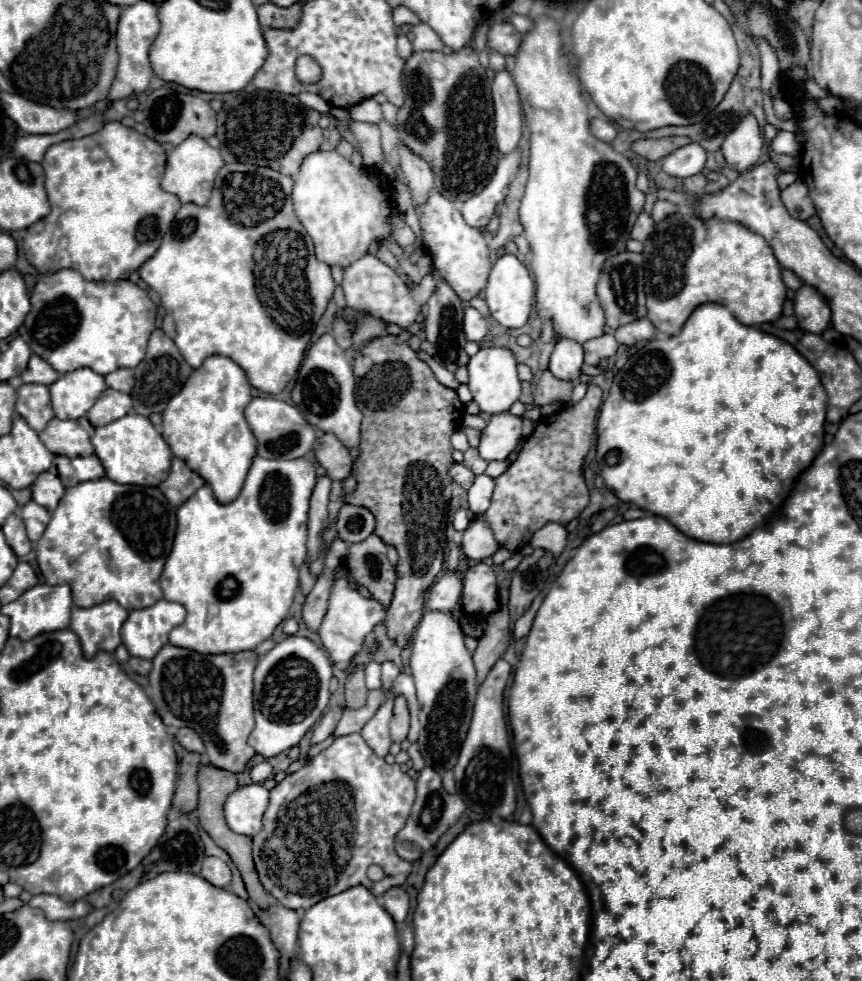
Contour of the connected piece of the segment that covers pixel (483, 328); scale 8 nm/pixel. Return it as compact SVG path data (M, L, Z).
M468 307L464 311L464 333L466 333L466 339L468 341L482 341L484 335L488 331L488 323L486 319L480 315L480 311Z

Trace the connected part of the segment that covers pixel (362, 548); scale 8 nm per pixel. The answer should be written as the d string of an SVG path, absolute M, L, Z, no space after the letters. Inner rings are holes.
M370 535L360 543L352 543L348 547L344 565L356 583L364 585L376 601L388 607L394 593L396 571L386 557L386 543L378 535Z

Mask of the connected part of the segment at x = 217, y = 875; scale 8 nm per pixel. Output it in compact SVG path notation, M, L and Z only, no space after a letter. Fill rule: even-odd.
M204 857L204 865L202 865L200 875L206 881L210 881L214 887L220 887L220 889L226 889L232 883L230 867L218 857Z

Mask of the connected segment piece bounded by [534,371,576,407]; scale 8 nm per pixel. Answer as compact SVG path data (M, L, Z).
M544 371L538 385L536 385L536 391L534 391L534 405L542 407L542 405L548 405L554 399L566 401L566 399L570 399L574 385L576 383L564 383L560 379L552 377L550 371Z

